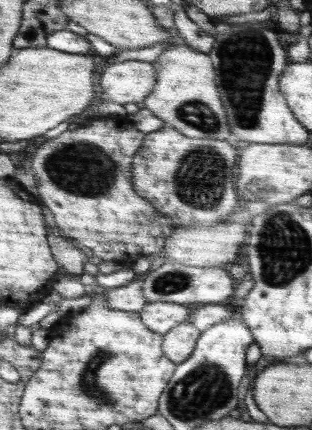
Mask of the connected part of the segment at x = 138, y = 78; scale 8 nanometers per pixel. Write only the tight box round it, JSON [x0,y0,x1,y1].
[99,60,158,105]

